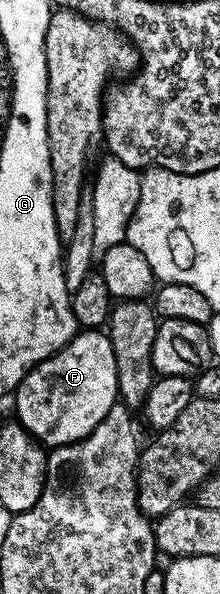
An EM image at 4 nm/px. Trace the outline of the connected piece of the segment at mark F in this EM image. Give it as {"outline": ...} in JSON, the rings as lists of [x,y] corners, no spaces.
{"outline":[[[82,330],[63,349],[35,365],[16,389],[16,420],[40,444],[59,448],[82,441],[118,402],[116,355],[102,330]]]}

